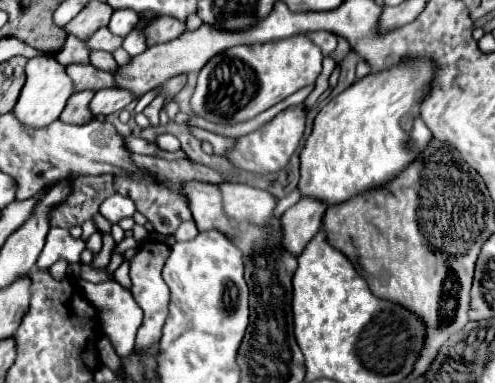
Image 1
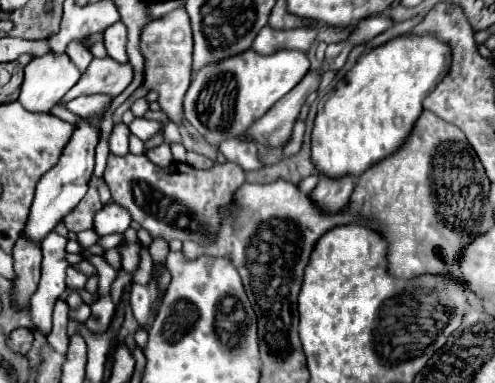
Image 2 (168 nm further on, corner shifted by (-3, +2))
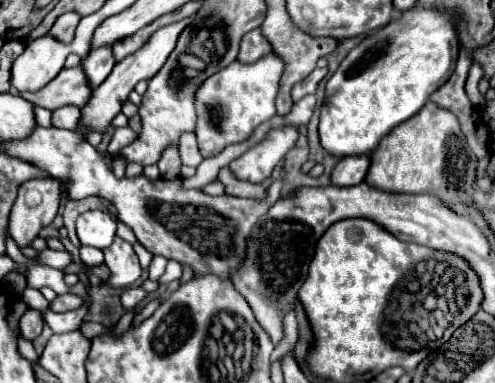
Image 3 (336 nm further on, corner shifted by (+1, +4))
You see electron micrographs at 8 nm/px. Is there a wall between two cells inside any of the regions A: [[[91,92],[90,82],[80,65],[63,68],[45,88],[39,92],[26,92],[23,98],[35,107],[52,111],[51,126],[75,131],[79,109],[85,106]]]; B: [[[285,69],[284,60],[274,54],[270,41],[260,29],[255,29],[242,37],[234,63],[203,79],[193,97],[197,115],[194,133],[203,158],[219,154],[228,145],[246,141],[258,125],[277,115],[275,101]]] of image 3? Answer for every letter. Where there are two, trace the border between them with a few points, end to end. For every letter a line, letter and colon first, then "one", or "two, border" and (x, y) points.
A: two, border (79, 108), (75, 104), (67, 104), (52, 111)
B: two, border (271, 51), (248, 63), (237, 60)

